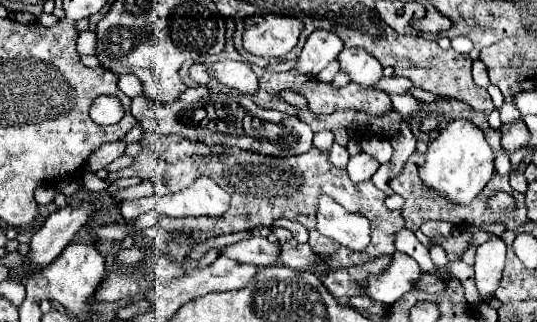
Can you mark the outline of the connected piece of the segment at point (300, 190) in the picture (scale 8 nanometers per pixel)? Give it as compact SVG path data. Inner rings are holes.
M143 133L143 143L147 143L147 147L135 157L135 165L117 173L109 173L105 181L113 183L121 177L141 177L155 185L157 195L169 195L185 187L191 187L199 177L205 175L231 195L231 207L223 215L223 223L207 223L207 231L213 231L213 235L239 233L245 229L251 231L255 227L271 227L281 217L291 219L301 223L309 231L311 249L327 261L329 269L337 271L337 269L349 269L355 265L365 265L379 255L393 255L395 233L405 227L399 211L385 209L383 191L379 191L371 181L353 183L347 177L345 169L331 167L331 163L327 163L327 153L315 147L299 157L271 159L271 157L243 151L243 149L241 153L235 153L235 151L213 153L213 151L207 151L203 143L191 143L187 139L169 141L169 135L161 137L161 135ZM321 193L327 193L329 197L333 197L347 211L361 213L371 221L371 243L363 253L353 253L343 245L335 243L333 239L323 237L317 231L315 213L317 213L317 195Z

